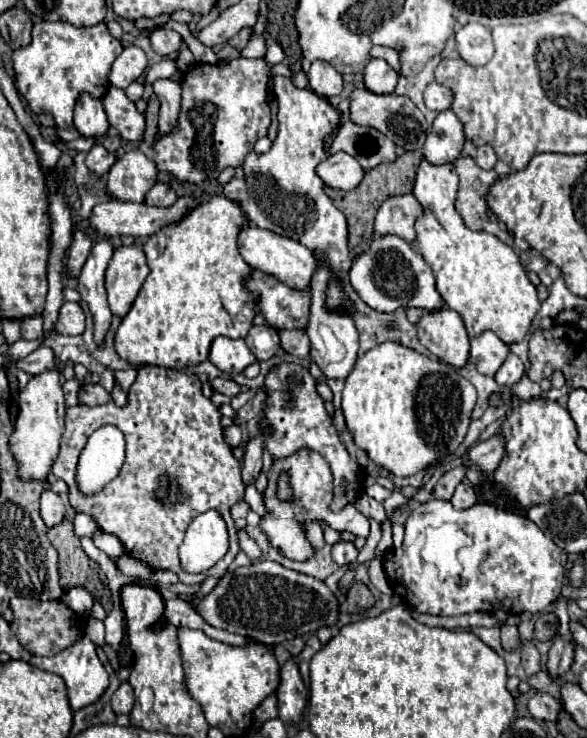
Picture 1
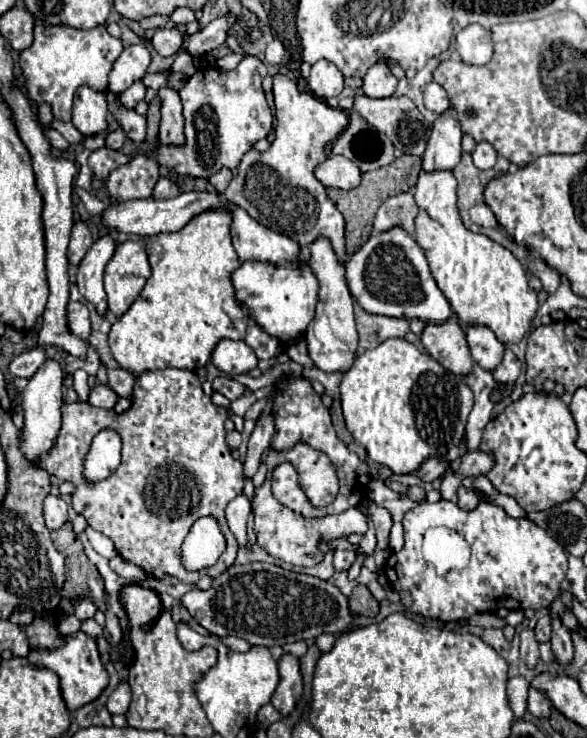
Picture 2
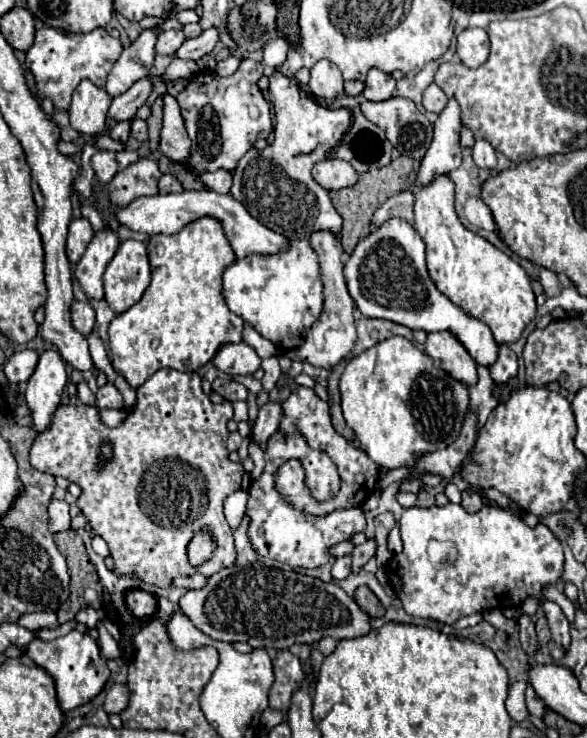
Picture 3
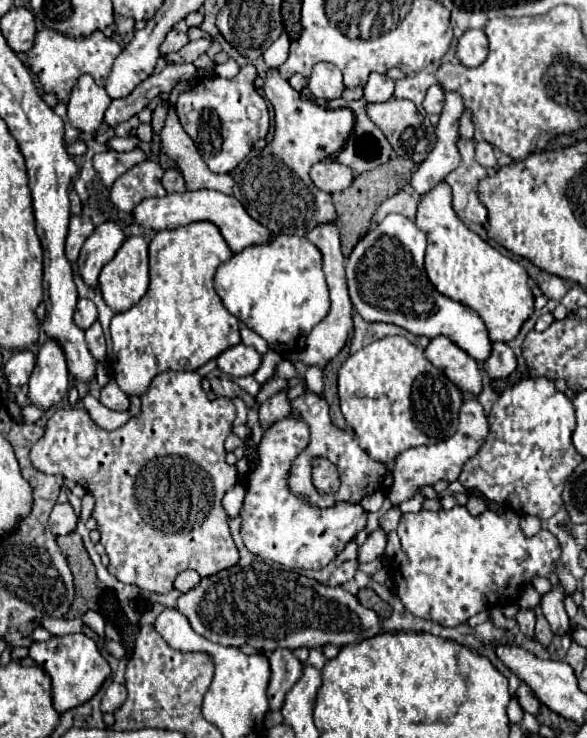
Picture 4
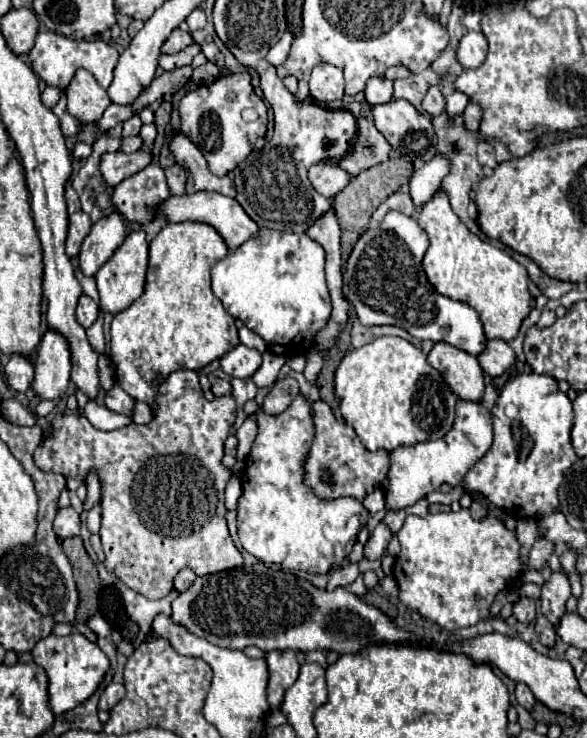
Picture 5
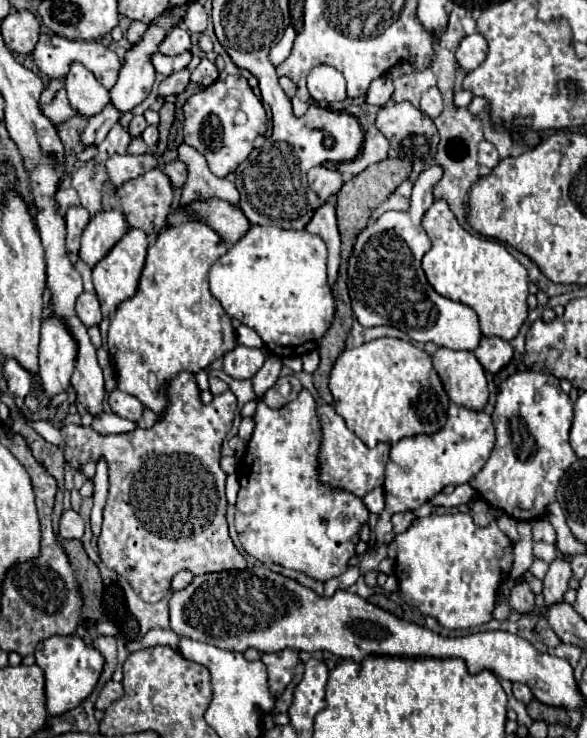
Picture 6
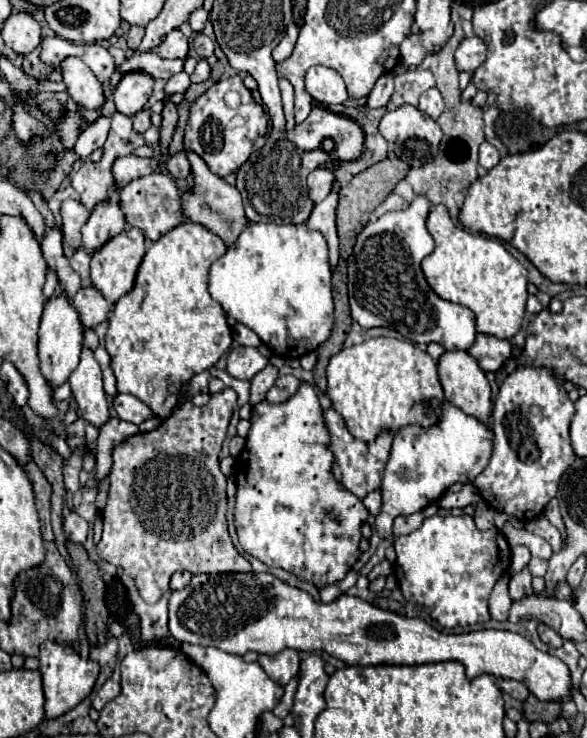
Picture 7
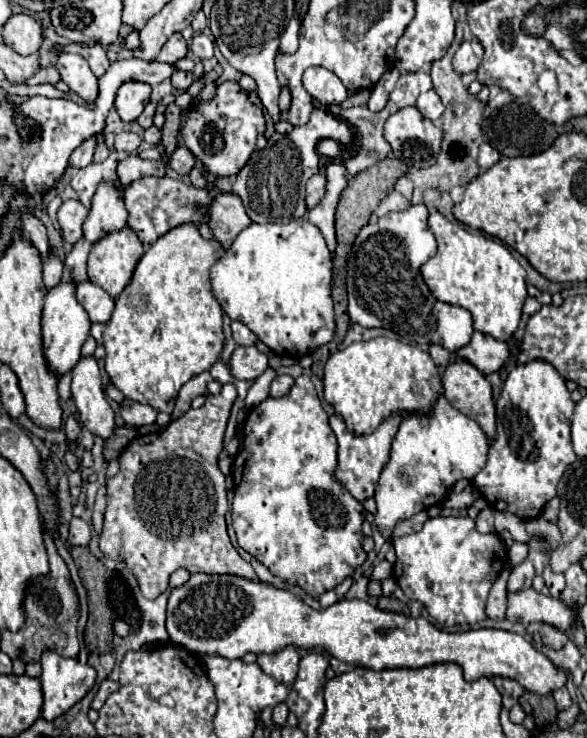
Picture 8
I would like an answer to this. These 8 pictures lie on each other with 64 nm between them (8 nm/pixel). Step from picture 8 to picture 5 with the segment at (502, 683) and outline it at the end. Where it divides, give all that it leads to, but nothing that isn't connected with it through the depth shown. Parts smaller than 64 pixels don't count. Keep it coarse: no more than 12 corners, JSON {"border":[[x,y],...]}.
{"border":[[518,684],[514,694],[520,706],[528,712],[536,698],[526,684]]}

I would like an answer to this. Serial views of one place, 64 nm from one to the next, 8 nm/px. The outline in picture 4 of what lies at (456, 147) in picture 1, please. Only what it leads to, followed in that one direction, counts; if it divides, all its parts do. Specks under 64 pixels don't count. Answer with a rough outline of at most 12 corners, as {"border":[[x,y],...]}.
{"border":[[448,92],[436,146],[412,174],[420,196],[458,168],[464,102]]}

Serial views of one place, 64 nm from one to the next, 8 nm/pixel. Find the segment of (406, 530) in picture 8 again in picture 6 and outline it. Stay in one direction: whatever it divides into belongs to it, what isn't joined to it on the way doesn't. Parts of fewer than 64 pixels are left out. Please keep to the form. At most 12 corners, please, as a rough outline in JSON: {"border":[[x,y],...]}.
{"border":[[412,512],[392,516],[396,534],[404,532],[416,516]]}

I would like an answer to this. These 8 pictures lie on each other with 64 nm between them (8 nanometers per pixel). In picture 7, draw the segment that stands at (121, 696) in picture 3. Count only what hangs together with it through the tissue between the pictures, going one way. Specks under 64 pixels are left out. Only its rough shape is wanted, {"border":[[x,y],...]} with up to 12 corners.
{"border":[[106,680],[92,706],[100,712],[104,704],[120,694],[120,684]]}

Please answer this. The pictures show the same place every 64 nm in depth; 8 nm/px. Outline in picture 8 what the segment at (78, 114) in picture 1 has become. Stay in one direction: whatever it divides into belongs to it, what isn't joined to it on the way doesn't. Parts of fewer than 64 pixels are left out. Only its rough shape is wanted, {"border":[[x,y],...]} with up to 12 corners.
{"border":[[58,56],[56,68],[74,94],[92,104],[98,78],[82,56]]}

